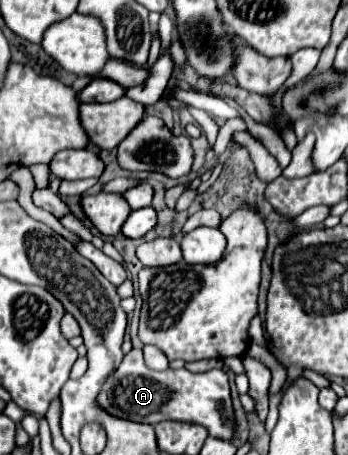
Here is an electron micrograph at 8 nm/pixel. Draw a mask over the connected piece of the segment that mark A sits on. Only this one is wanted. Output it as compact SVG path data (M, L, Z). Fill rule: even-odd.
M131 349L117 371L109 375L97 395L97 405L113 417L157 425L159 421L187 421L203 425L211 437L231 439L235 429L233 405L229 395L227 373L223 369L211 369L207 373L191 373L187 369L153 371L143 361L141 349Z

